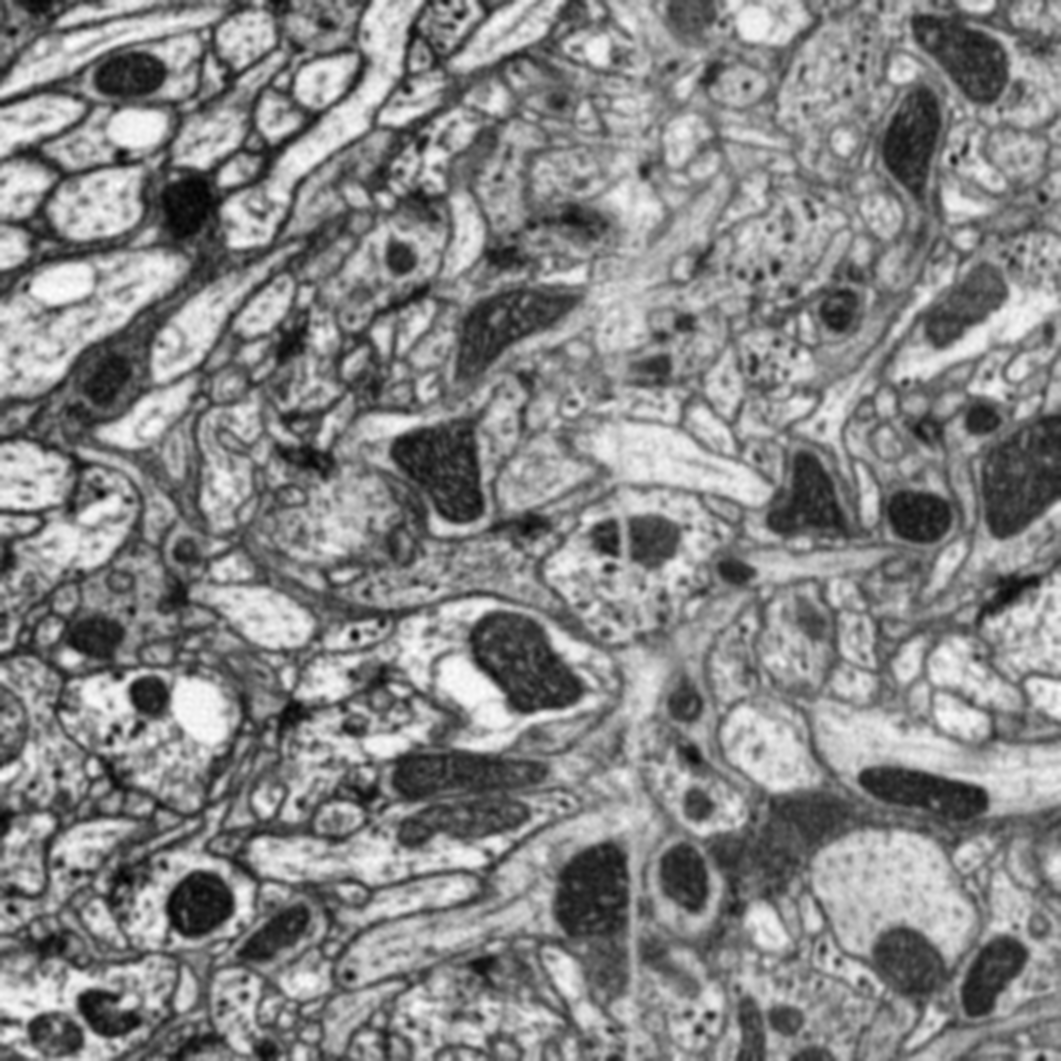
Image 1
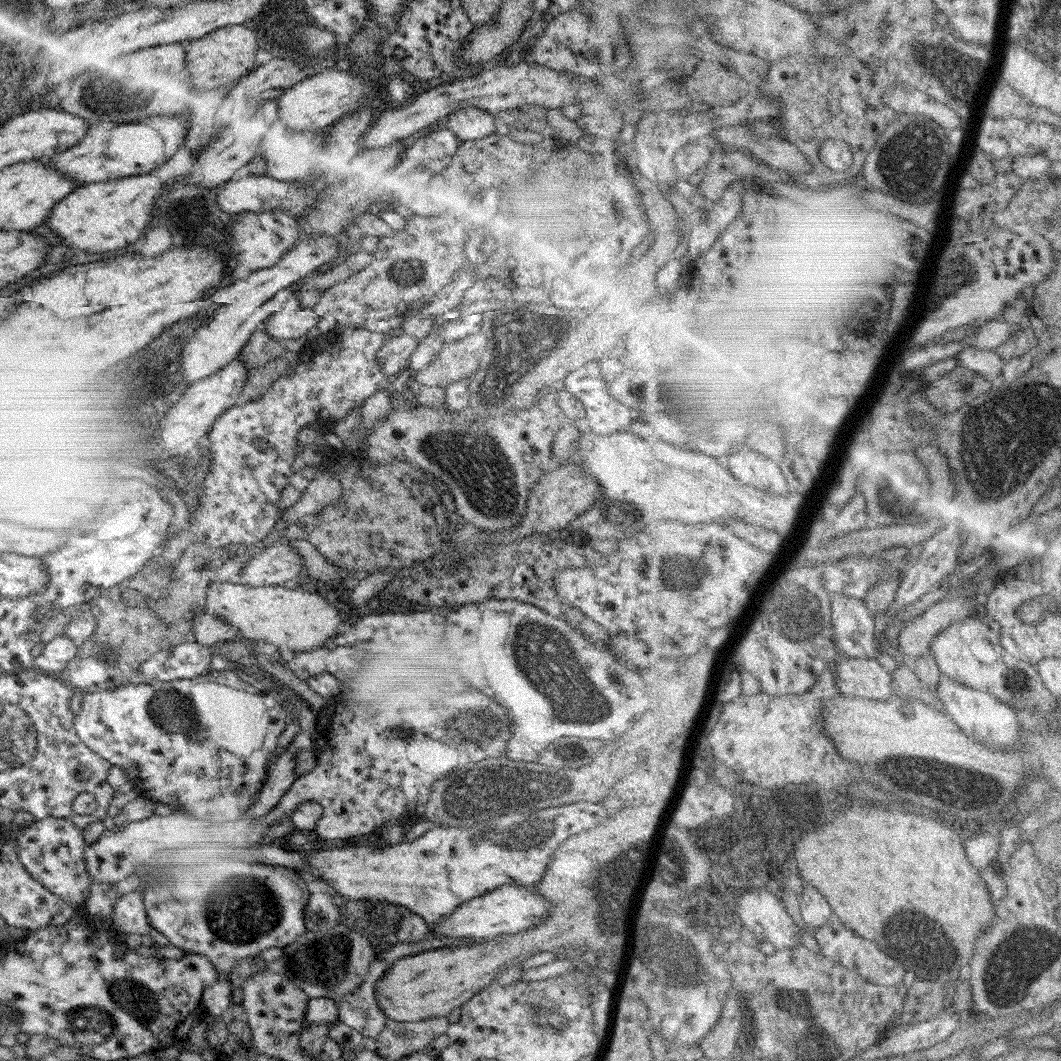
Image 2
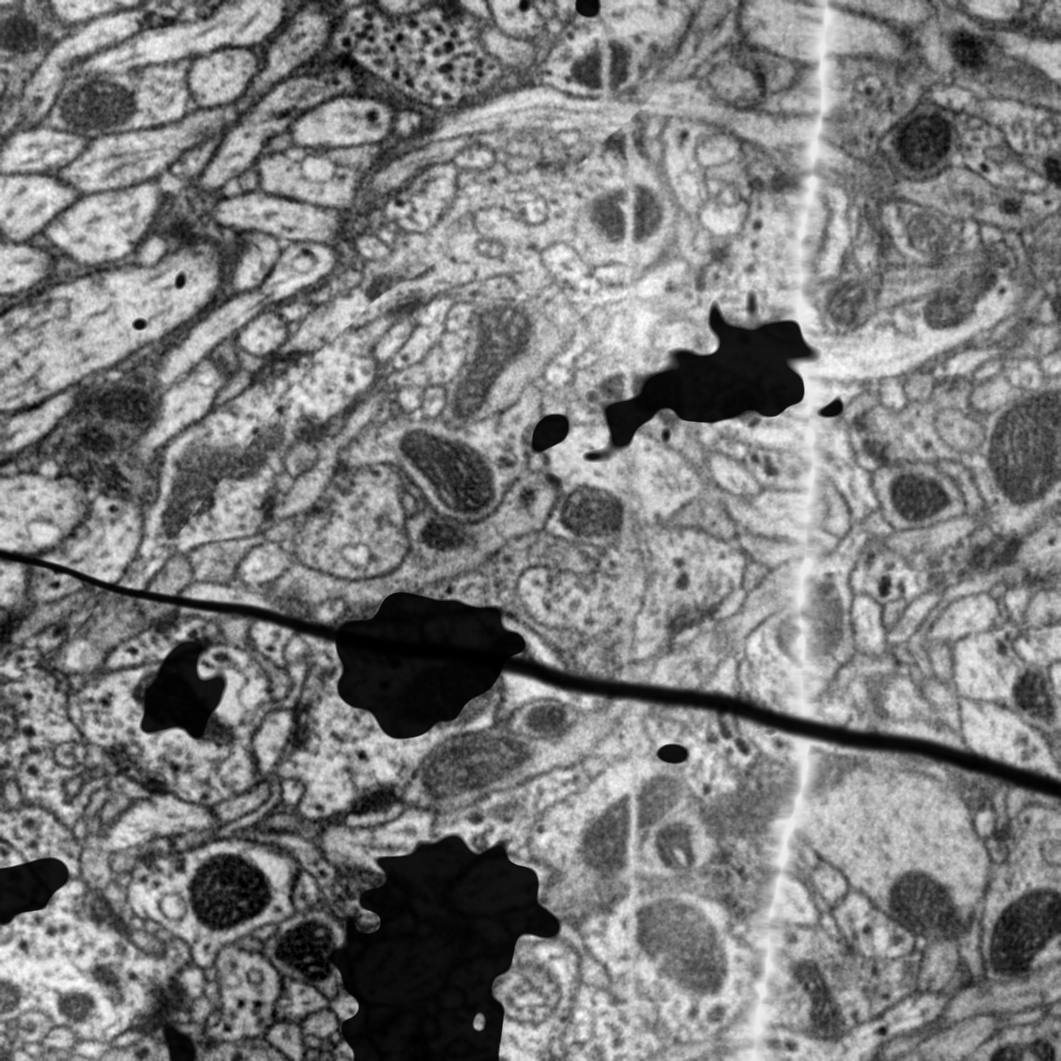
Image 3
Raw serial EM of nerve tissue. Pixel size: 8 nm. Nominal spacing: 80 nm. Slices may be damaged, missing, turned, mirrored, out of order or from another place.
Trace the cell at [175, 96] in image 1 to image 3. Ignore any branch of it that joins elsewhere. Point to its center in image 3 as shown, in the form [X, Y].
[93, 104]

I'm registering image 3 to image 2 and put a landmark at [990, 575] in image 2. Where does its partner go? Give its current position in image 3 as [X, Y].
[1003, 577]

